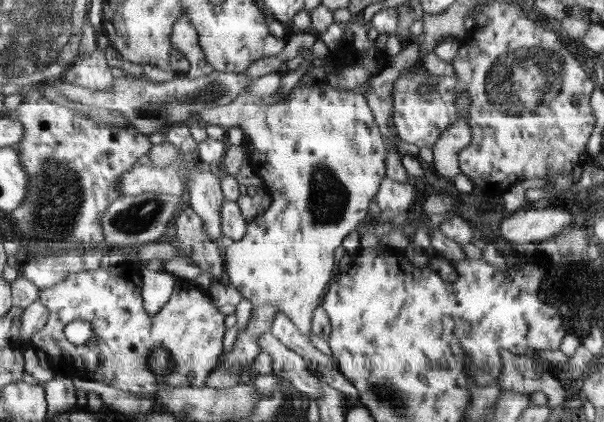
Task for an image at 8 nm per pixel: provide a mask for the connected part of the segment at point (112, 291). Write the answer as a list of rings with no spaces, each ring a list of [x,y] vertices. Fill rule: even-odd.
[[[122,262],[119,267],[115,268],[100,267],[98,270],[82,270],[82,272],[68,274],[62,282],[58,282],[50,288],[44,288],[44,290],[40,289],[39,300],[48,308],[50,319],[40,332],[32,336],[31,344],[33,344],[33,348],[46,351],[56,376],[98,381],[120,390],[134,392],[136,397],[153,400],[156,398],[156,391],[162,386],[206,386],[207,379],[219,364],[219,358],[224,352],[225,315],[212,303],[212,297],[208,291],[199,288],[190,280],[180,280],[168,304],[156,316],[152,316],[145,307],[142,268],[136,268],[132,262],[130,264]],[[78,318],[92,322],[94,336],[88,344],[72,344],[64,336],[64,328],[72,320],[78,320]],[[156,346],[168,348],[168,352],[174,358],[174,371],[162,380],[150,369],[148,364]]]

